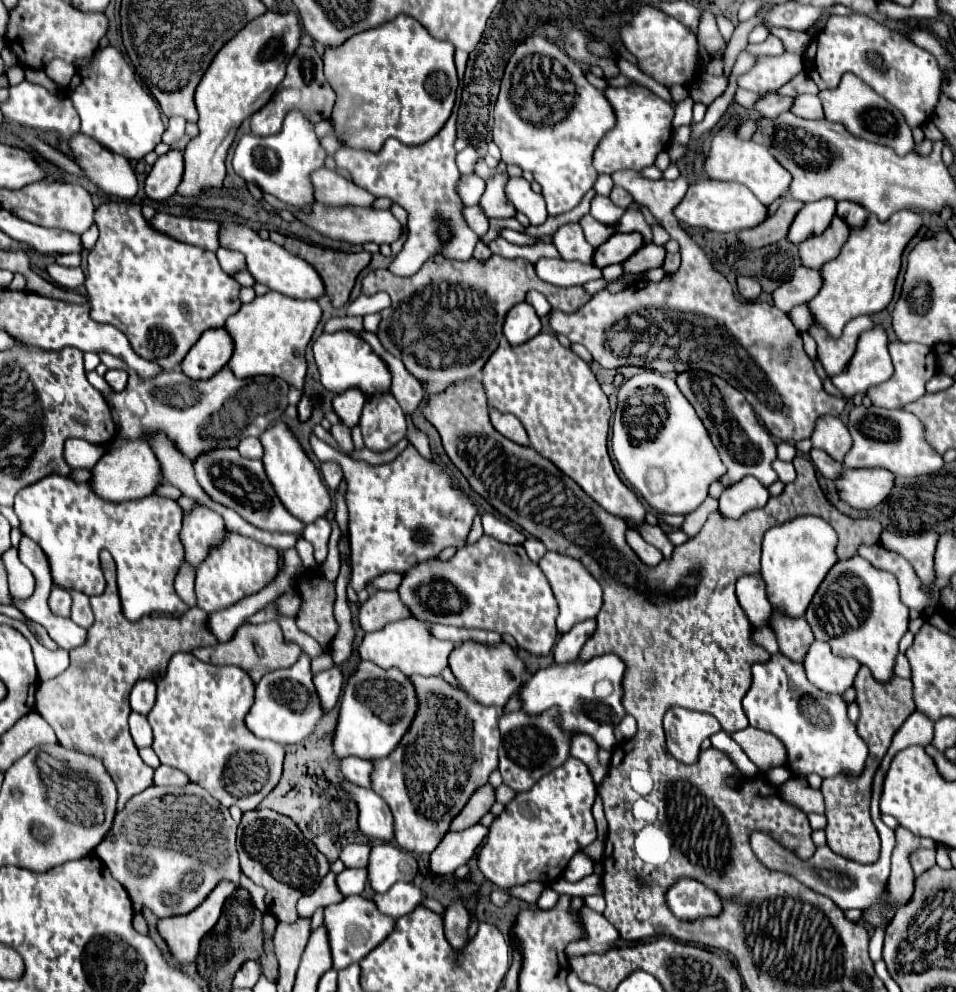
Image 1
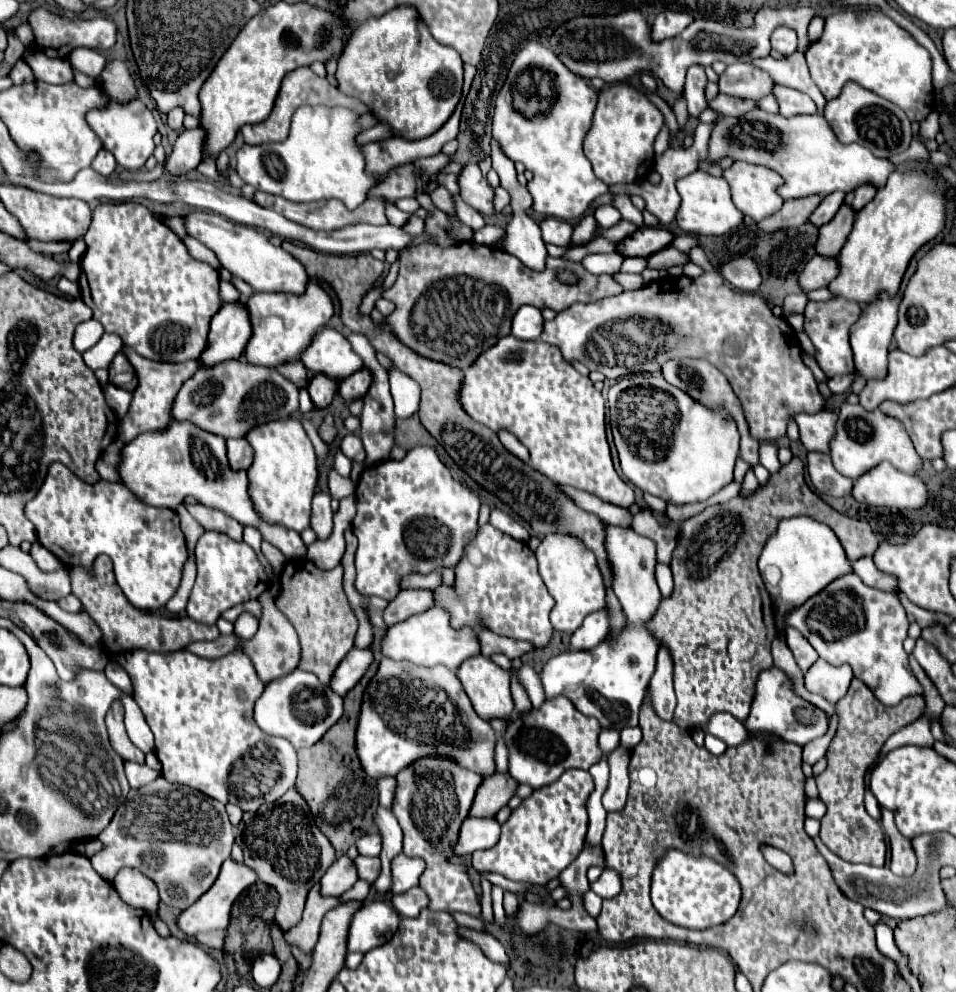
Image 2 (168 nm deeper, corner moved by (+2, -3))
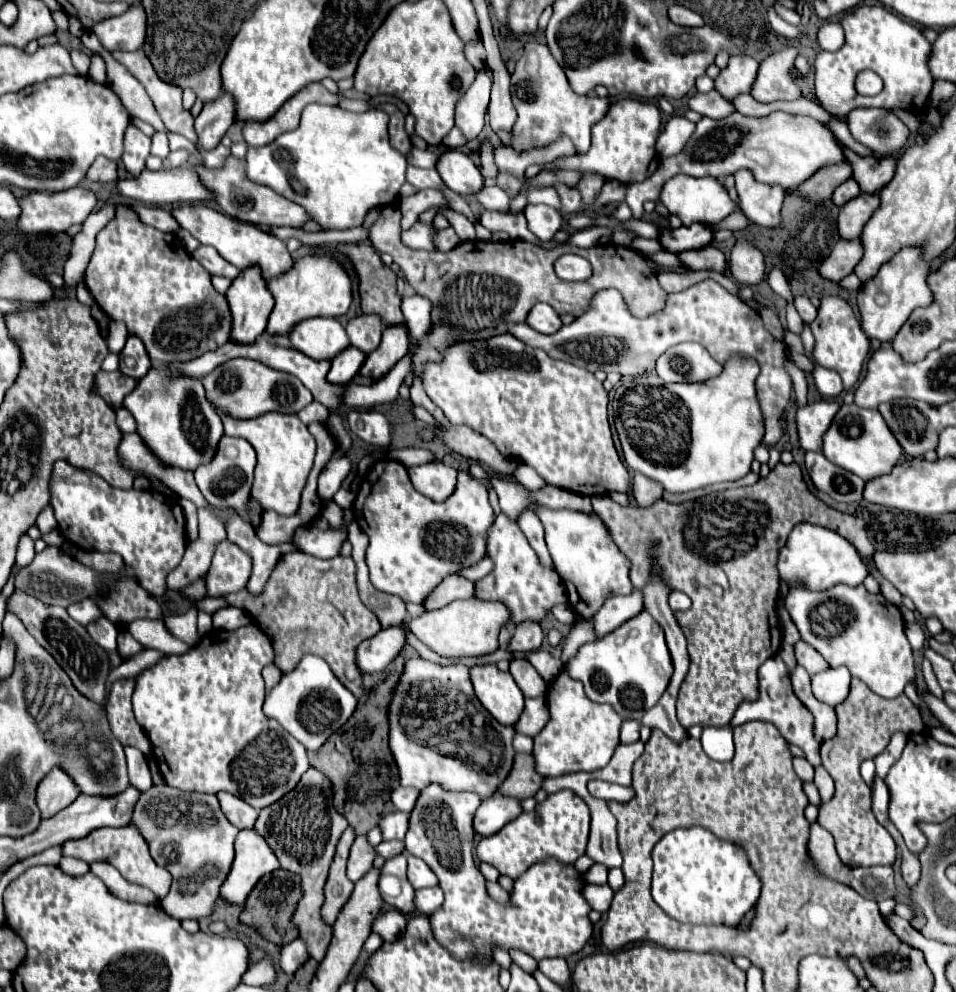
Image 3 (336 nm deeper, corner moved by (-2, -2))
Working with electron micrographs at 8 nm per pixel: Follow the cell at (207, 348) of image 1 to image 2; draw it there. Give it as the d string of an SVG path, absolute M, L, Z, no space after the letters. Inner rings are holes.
M242 301L224 303L210 325L208 347L200 357L204 367L212 367L226 359L240 359L250 335L252 327L246 305Z

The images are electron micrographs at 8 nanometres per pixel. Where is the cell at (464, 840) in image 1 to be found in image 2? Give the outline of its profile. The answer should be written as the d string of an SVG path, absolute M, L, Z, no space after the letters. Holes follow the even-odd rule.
M468 817L460 829L456 853L466 855L478 849L490 849L498 843L498 837L500 823L496 821L496 817Z

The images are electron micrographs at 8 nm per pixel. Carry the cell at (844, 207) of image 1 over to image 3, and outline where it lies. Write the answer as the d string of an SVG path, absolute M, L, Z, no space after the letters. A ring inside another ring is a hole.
M852 150L846 158L852 166L852 178L858 182L862 194L876 194L882 190L892 180L896 170L894 158L862 158Z

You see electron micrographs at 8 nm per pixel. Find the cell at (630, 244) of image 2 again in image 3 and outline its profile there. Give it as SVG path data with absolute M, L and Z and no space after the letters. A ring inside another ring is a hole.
M680 226L676 230L662 228L658 234L658 242L666 252L682 252L690 248L702 248L710 244L712 232L708 226Z

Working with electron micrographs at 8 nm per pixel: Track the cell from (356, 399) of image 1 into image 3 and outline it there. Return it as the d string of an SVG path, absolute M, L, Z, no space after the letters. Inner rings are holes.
M390 326L382 334L382 342L378 350L370 352L360 368L360 376L364 378L380 378L390 372L390 368L408 352L408 330L404 326Z

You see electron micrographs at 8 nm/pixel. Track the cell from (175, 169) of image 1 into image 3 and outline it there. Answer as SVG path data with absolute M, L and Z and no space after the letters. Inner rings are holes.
M222 94L222 98L204 104L200 116L194 120L194 128L198 134L198 146L202 150L214 150L226 130L234 122L234 100L228 98L228 94Z

